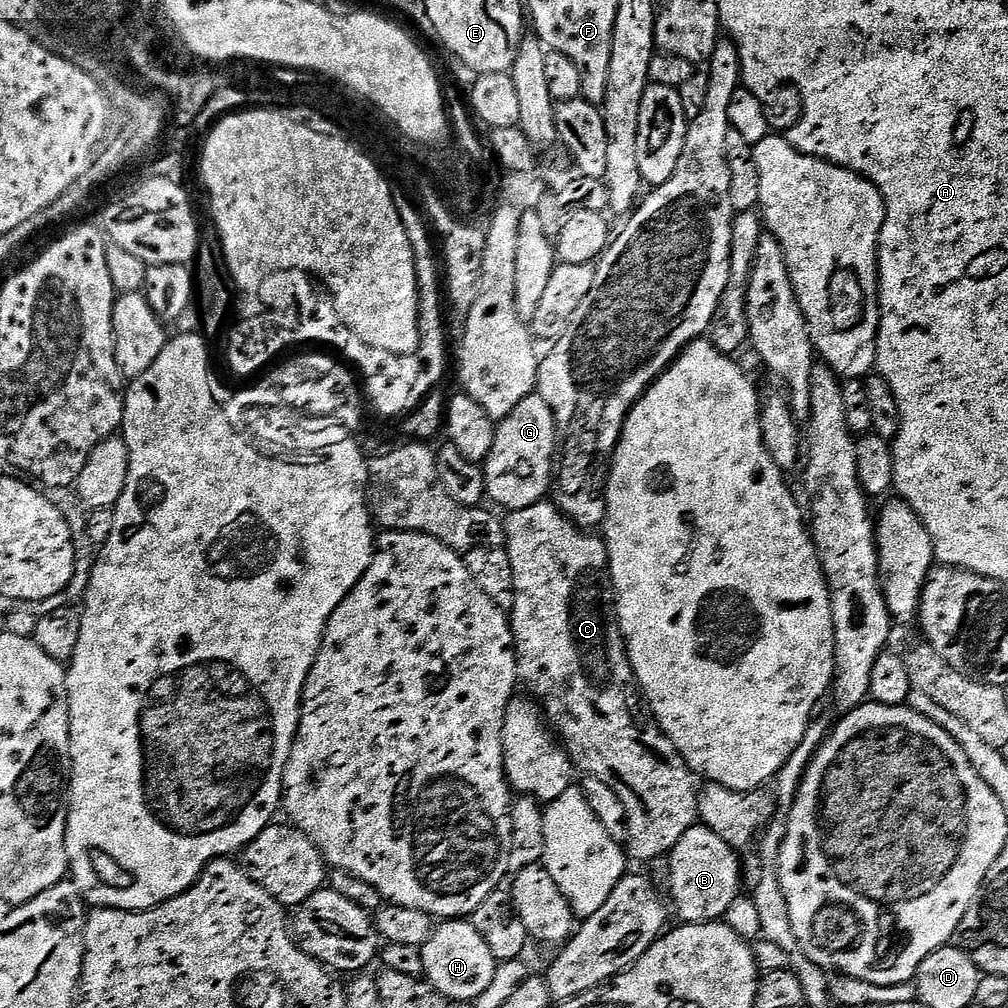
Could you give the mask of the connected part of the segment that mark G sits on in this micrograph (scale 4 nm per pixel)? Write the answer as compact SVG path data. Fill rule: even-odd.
M539 394L522 398L518 406L499 421L493 449L482 464L487 486L487 499L501 504L508 512L517 512L526 506L534 506L554 484L554 461L558 456L558 425L552 408Z

